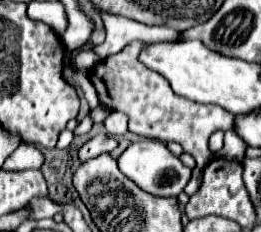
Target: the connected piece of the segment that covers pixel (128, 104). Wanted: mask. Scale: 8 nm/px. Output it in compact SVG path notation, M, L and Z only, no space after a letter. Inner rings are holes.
M135 40L127 44L121 52L107 56L103 62L95 64L91 82L97 88L97 96L101 106L107 110L119 110L129 116L129 132L161 142L177 142L185 152L189 152L197 168L201 170L209 160L211 152L207 148L207 140L215 130L229 130L235 126L235 116L223 112L219 106L211 104L197 104L187 98L177 96L169 82L155 70L149 70L145 64L139 62L139 54L145 48L145 42Z

